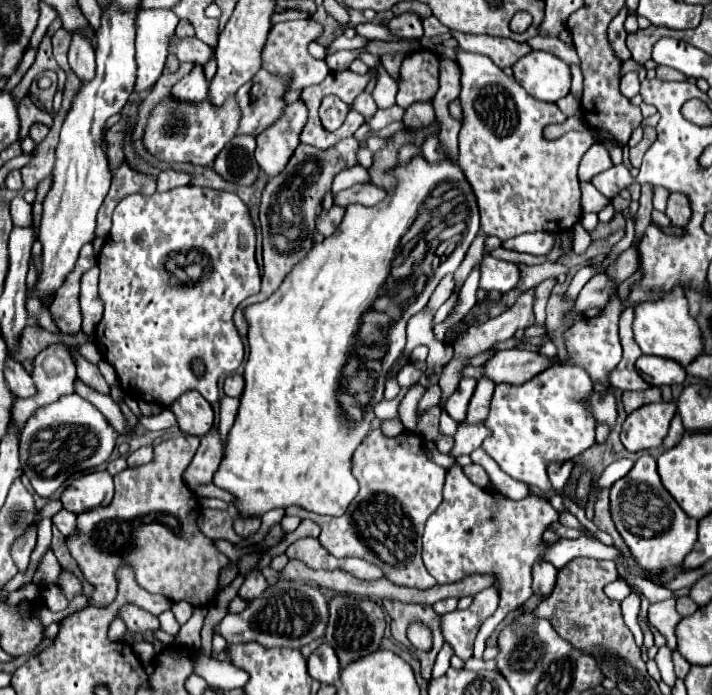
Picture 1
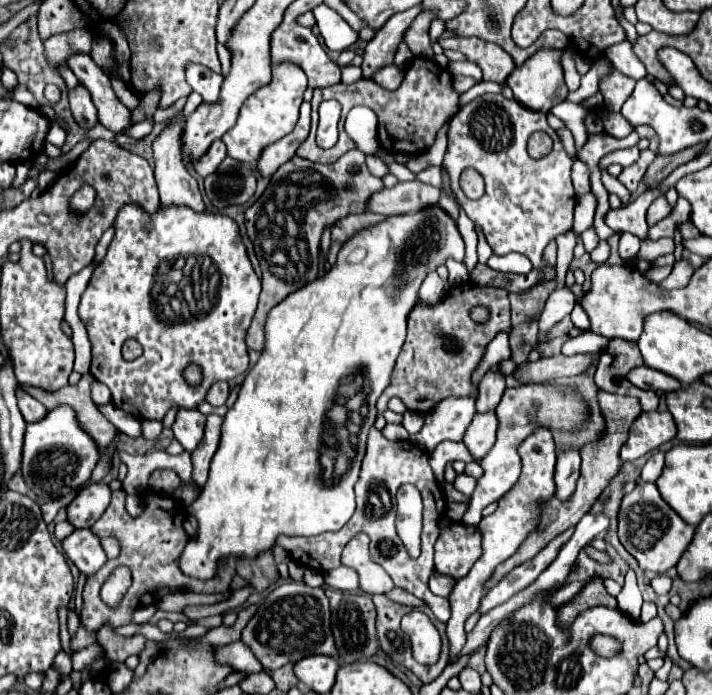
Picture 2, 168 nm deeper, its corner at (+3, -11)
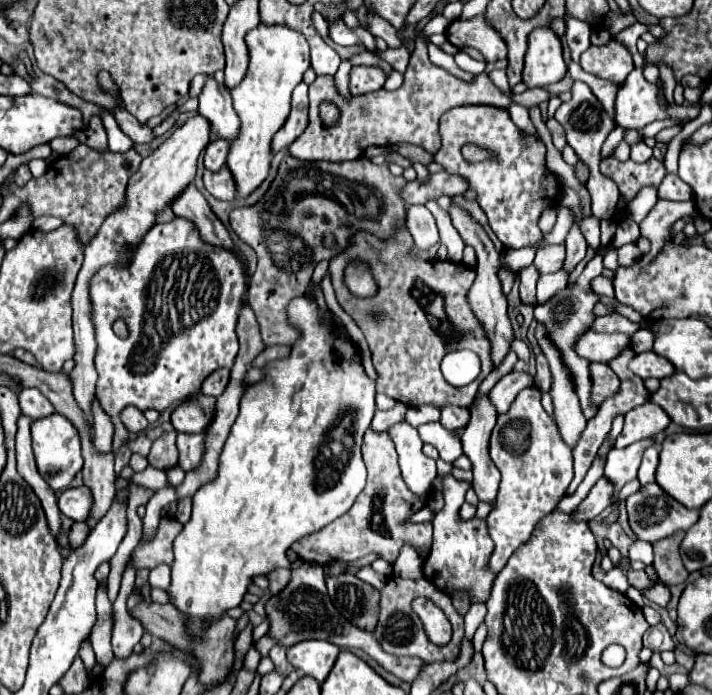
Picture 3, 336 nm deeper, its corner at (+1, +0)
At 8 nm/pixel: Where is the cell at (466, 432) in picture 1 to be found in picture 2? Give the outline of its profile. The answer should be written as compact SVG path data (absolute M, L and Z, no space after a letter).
M495 409L487 411L487 413L475 413L475 417L463 437L463 443L467 445L471 455L475 459L483 459L491 451L495 439L497 439L497 413L495 413Z

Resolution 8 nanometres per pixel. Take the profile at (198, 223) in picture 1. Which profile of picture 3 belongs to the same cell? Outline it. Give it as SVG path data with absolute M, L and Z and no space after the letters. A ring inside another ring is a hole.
M175 216L171 222L167 224L155 224L149 228L149 232L143 236L143 240L135 246L135 250L131 252L131 258L127 260L127 264L107 264L103 268L97 270L97 274L91 278L89 282L89 298L91 298L91 320L93 320L93 326L95 326L95 340L97 340L97 354L95 354L95 368L97 368L97 374L99 374L99 380L97 380L97 396L105 408L105 412L113 418L115 422L115 438L113 438L113 450L119 448L121 444L125 444L127 440L127 430L125 426L121 424L119 420L119 410L123 410L125 406L137 406L139 410L159 410L163 412L165 408L169 408L173 402L177 400L185 400L189 394L197 394L203 380L215 372L217 368L231 368L235 358L237 358L237 352L239 352L239 338L237 338L237 320L239 320L239 312L243 308L243 300L245 300L245 294L249 290L249 274L247 274L247 260L243 256L239 256L237 252L229 250L229 248L221 248L221 246L213 246L209 242L205 242L199 234L199 228L195 226L195 222L187 220L187 218L181 218L181 216ZM115 320L125 320L125 324L129 326L129 332L131 336L127 340L121 340L115 332L113 332L113 322Z

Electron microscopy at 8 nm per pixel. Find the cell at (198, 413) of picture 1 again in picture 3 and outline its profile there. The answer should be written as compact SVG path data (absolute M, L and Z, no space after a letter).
M199 394L195 398L185 400L173 410L171 424L175 426L177 432L199 434L199 432L205 432L213 412L215 412L215 398Z

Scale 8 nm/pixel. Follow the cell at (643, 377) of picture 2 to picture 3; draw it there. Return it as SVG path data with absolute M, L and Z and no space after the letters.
M655 352L637 354L629 362L629 370L633 374L637 374L639 378L659 378L659 380L675 374L675 366L667 358L655 354Z

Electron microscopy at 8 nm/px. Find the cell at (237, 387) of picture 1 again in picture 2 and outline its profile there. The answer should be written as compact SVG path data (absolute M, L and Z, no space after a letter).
M219 381L219 383L213 383L213 387L207 391L205 401L213 407L219 407L227 401L227 397L229 397L229 385L225 381Z

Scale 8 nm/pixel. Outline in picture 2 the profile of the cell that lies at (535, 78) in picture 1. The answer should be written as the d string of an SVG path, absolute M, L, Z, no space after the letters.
M541 49L537 55L529 57L521 67L515 67L515 71L509 75L507 85L511 87L515 99L533 109L533 111L543 111L549 113L549 109L567 97L567 87L563 81L563 67L561 67L561 51L553 49Z

